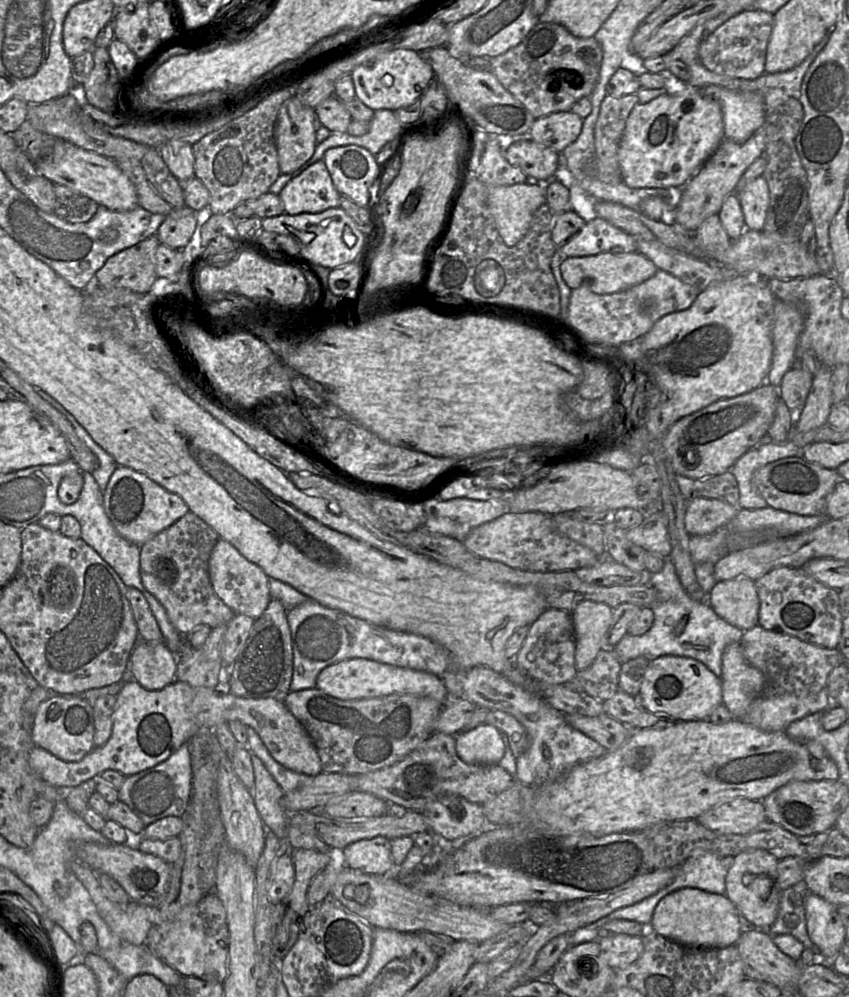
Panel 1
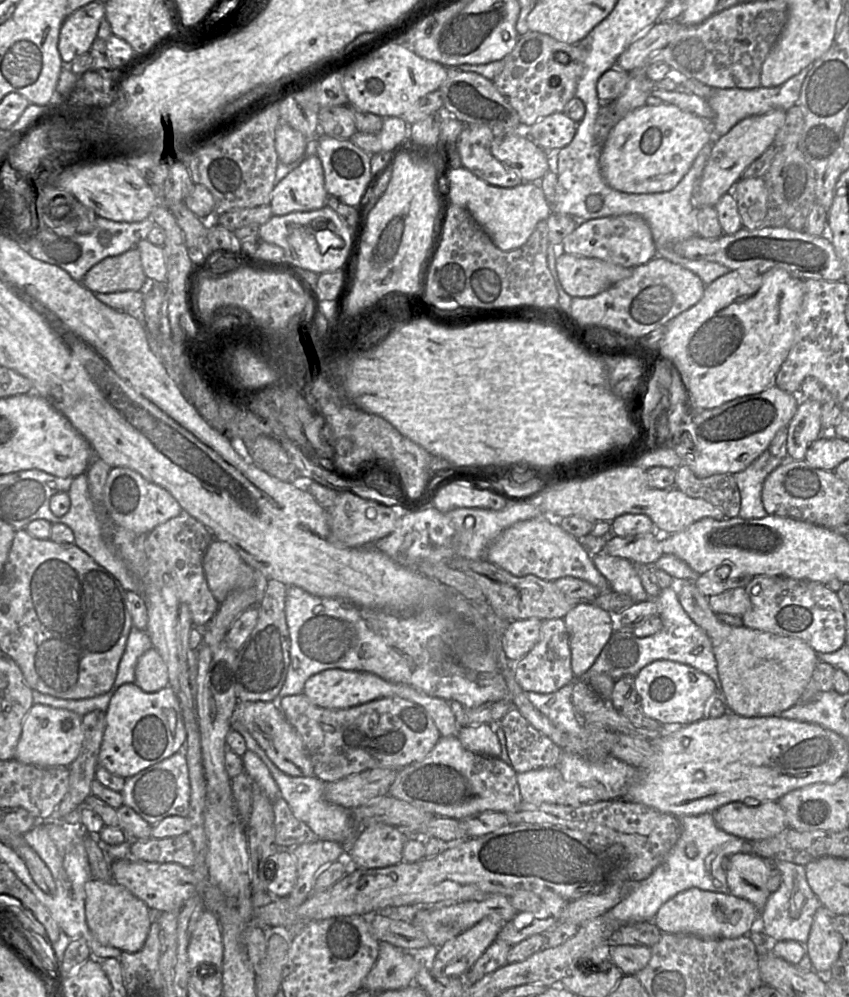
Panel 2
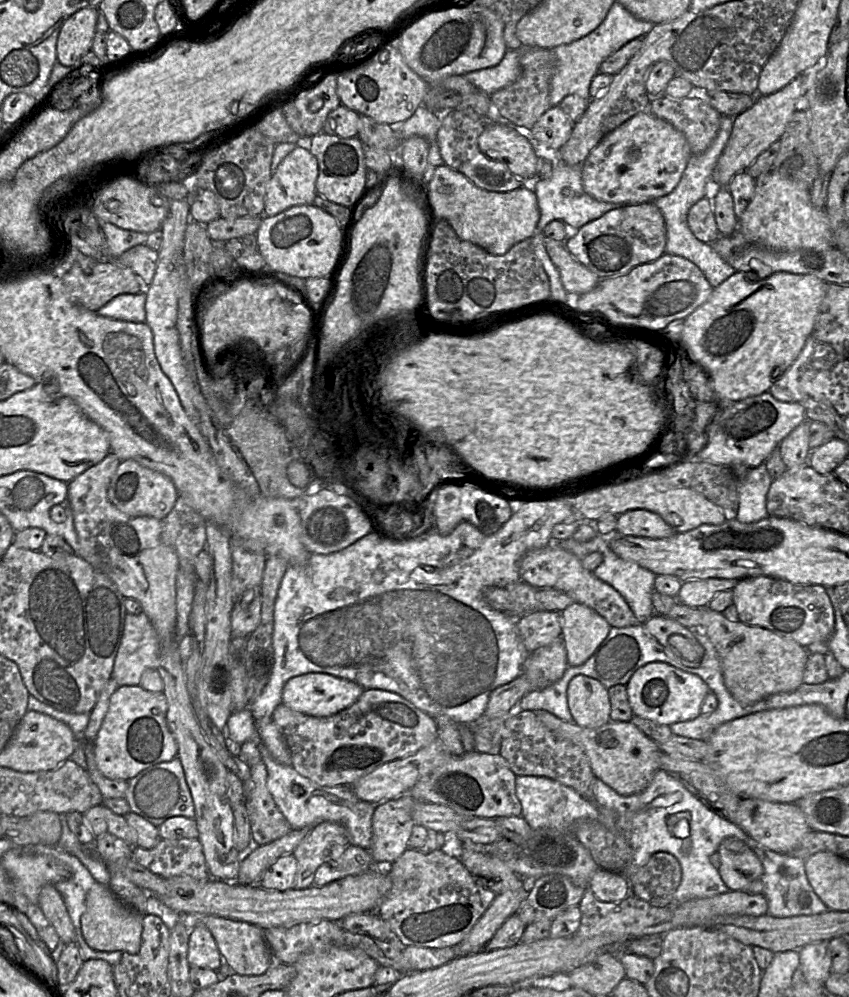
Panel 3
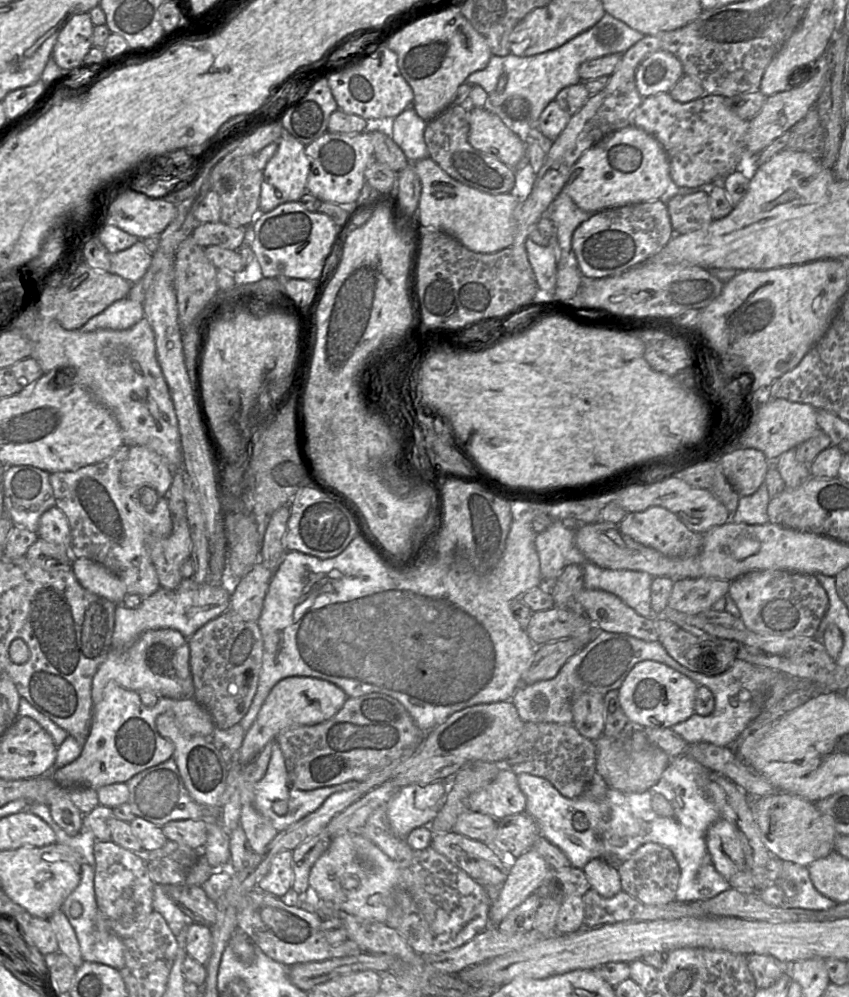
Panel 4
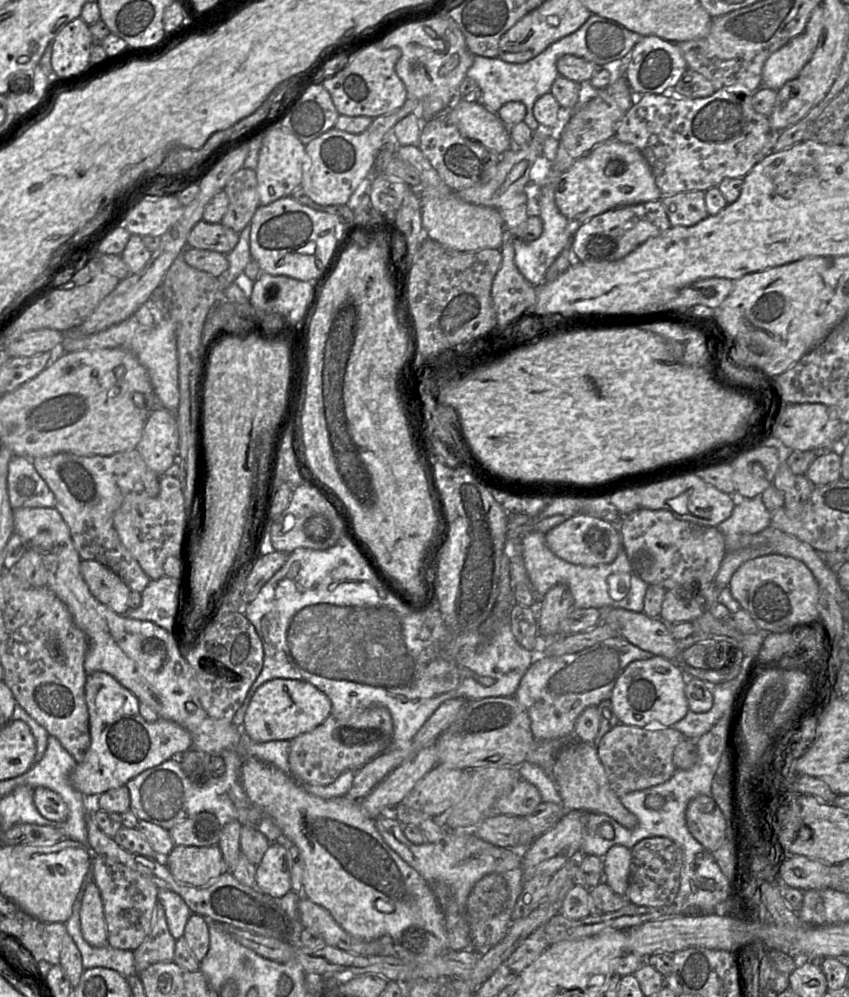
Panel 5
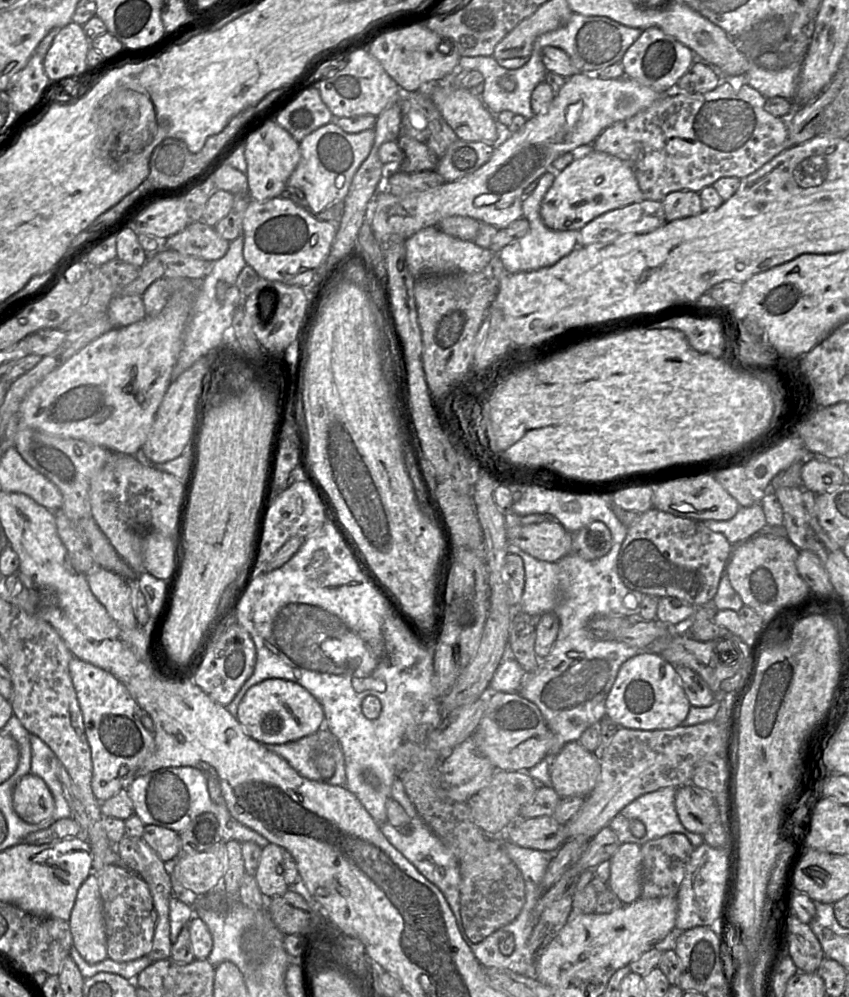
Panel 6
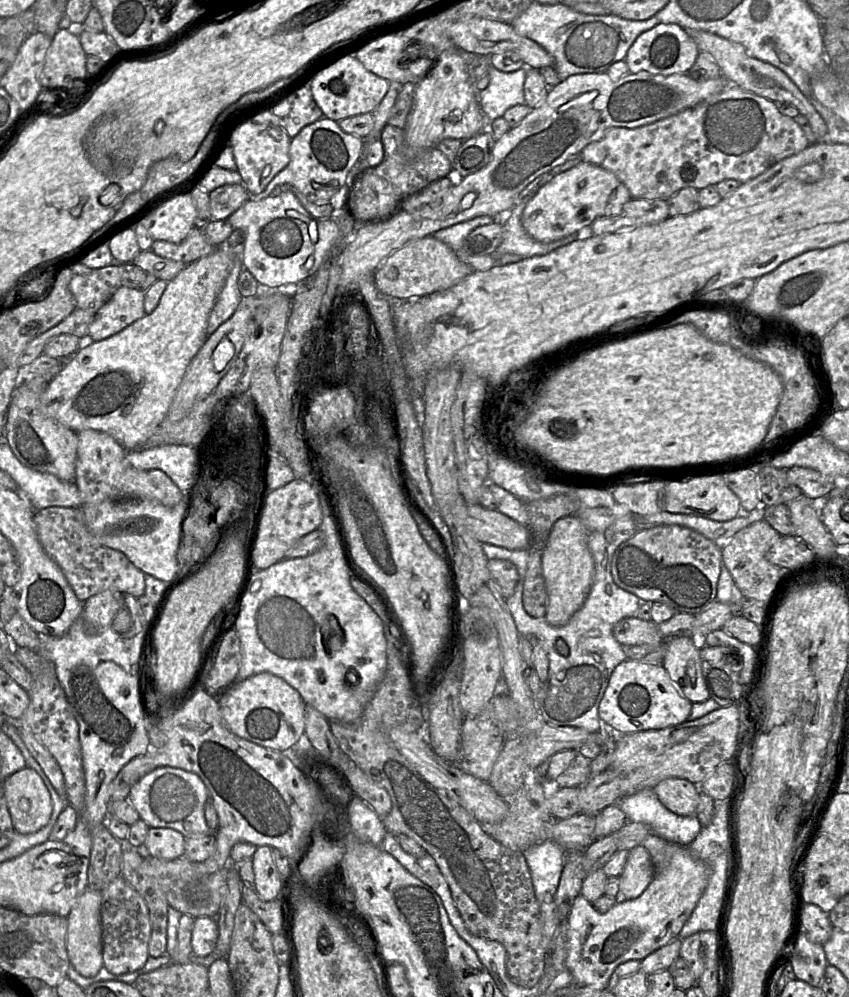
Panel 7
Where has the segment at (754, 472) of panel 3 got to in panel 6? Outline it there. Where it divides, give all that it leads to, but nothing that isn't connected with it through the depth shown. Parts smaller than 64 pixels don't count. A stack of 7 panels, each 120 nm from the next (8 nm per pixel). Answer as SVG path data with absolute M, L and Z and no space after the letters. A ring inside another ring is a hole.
M760 503L749 507L740 506L736 515L729 520L706 520L703 523L710 530L723 534L731 545L738 545L752 538L767 525Z

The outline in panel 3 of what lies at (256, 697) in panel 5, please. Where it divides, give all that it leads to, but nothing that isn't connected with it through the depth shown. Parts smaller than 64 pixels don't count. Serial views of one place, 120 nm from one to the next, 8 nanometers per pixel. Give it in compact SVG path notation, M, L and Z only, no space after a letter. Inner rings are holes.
M307 673L291 678L283 687L282 703L299 713L329 717L355 703L365 689L356 682L325 673Z

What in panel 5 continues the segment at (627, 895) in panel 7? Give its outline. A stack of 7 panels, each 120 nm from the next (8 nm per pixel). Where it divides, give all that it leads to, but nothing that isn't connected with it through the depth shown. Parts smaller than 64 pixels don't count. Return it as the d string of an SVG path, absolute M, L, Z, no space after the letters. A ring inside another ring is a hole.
M615 845L604 856L604 882L617 894L626 896L632 860L631 849Z

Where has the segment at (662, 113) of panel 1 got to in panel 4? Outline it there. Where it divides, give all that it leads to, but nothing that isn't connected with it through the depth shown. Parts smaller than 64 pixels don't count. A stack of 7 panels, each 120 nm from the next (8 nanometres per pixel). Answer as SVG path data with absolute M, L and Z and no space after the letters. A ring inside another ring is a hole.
M630 125L587 150L572 168L562 191L581 210L598 213L666 198L673 186L668 156L662 145L652 135Z

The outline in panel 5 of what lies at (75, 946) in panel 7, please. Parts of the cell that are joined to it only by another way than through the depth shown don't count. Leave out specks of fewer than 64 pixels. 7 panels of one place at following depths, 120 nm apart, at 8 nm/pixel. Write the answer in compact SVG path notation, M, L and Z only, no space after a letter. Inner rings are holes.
M94 881L87 884L79 916L81 933L84 940L92 947L99 948L107 945L103 904L99 889Z

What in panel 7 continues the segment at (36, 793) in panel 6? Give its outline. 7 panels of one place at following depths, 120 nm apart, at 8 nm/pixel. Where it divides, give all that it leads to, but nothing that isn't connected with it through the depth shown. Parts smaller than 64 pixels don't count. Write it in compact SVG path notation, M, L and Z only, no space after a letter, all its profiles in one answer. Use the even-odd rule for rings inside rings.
M25 767L9 776L3 785L16 832L35 833L49 822L53 810L52 799L35 770Z

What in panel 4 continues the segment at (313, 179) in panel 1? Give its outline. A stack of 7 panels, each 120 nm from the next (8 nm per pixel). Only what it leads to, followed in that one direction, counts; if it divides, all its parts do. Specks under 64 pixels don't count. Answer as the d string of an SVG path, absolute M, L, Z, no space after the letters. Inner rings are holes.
M284 132L282 137L275 142L278 144L277 150L262 171L259 213L267 213L286 202L299 201L307 192L310 160L305 153L305 145L288 132Z

